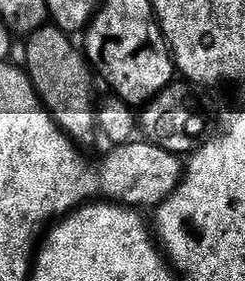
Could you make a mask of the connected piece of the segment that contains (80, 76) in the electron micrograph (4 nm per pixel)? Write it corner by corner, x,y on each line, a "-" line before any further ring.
45,23
39,25
32,33
23,38
24,41
24,62
22,68
27,73
38,99
44,104
44,109
56,121
56,126
73,141
81,146
88,145
92,136
96,137
98,130
96,125
97,106
92,101
92,77
94,81
94,70
81,46
72,42
73,38
56,25

